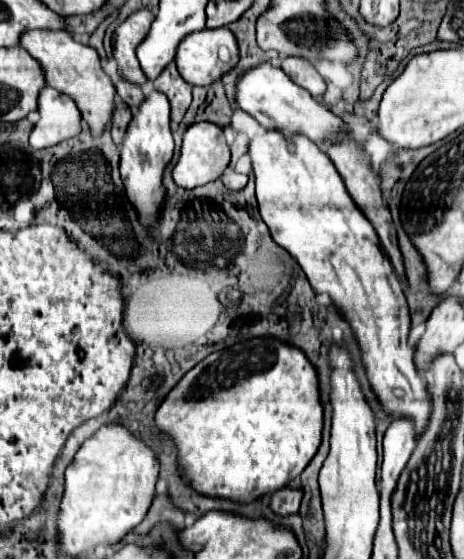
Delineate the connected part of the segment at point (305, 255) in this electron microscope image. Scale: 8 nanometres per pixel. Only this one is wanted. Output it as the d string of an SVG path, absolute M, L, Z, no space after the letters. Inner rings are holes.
M269 130L263 136L257 136L249 142L249 156L251 156L253 172L257 178L259 212L263 222L269 226L273 240L299 262L315 294L323 294L323 292L329 294L339 316L353 330L353 336L359 344L359 352L363 358L365 374L369 378L371 390L377 396L381 408L393 418L401 418L401 416L409 418L415 424L415 438L419 440L429 426L429 418L433 410L431 392L427 390L427 384L423 382L415 366L415 346L407 344L409 330L411 330L411 314L409 314L409 306L407 306L401 282L397 280L385 250L379 246L379 238L371 222L365 218L365 214L357 208L357 204L349 196L343 184L343 178L333 166L331 158L323 154L309 138L293 136L287 140L285 136L281 136L281 132ZM395 388L405 390L405 396L395 398L393 396Z

